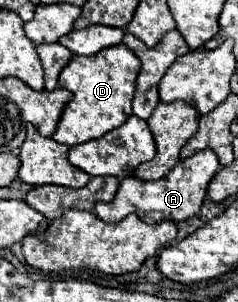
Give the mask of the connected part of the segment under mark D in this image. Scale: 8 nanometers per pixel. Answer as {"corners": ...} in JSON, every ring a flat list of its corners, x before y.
{"corners":[[124,43,106,47,104,51,92,57,74,55,70,63,62,69,58,79,58,85,72,91,74,97,66,103,52,137,58,143,72,147,102,137,104,133,120,127,132,115,132,97,136,89,138,71,140,61]]}

